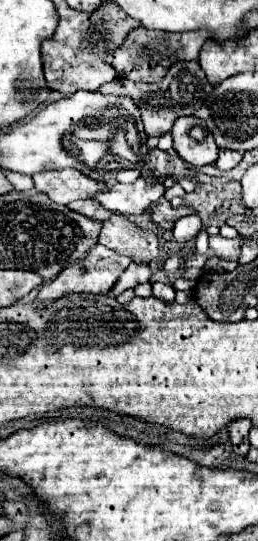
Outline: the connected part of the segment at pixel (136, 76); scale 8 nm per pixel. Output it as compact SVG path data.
M143 26L135 28L121 48L117 48L111 56L105 56L105 60L117 70L117 76L133 80L133 82L157 82L165 76L167 68L177 60L197 60L199 50L203 42L209 38L207 30L197 32L183 32L183 34L171 34L171 32L159 32L159 30L147 30Z

